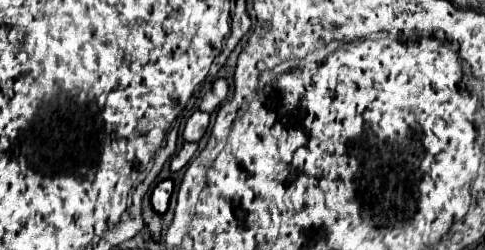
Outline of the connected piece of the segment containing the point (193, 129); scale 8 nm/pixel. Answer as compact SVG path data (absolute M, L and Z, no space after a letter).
M193 112L189 116L189 120L185 122L185 130L183 130L183 138L187 142L199 142L201 136L205 134L209 126L209 114L203 114L203 112Z

